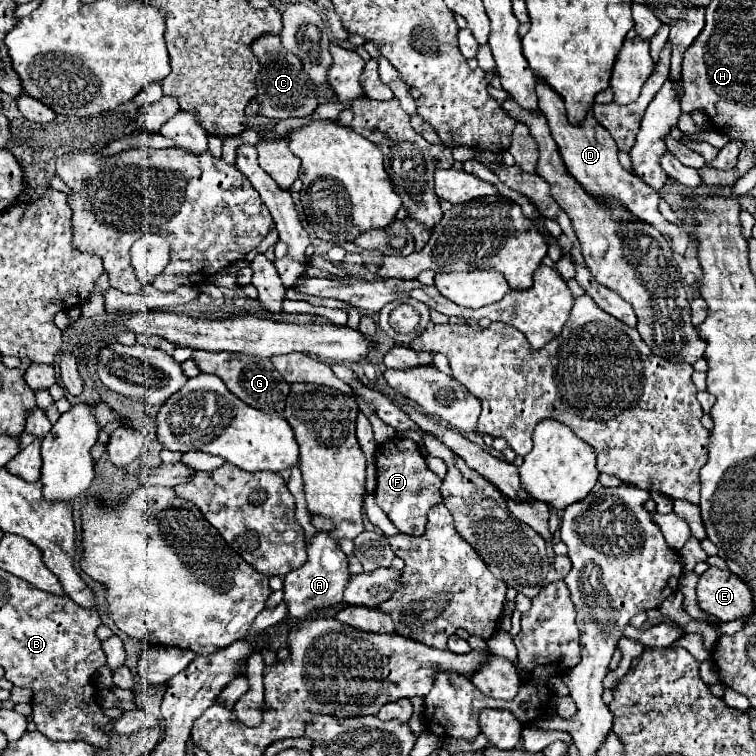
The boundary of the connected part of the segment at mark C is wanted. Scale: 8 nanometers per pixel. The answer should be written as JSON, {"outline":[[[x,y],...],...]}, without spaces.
{"outline":[[[261,35],[251,43],[251,53],[261,63],[261,71],[255,77],[257,95],[255,101],[259,105],[259,115],[269,119],[291,119],[291,117],[311,117],[315,109],[321,105],[321,101],[315,95],[315,87],[307,81],[307,75],[303,73],[303,63],[297,55],[289,53],[279,35]]]}

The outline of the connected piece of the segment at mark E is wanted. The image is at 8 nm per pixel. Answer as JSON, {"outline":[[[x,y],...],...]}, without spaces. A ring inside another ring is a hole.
{"outline":[[[709,567],[697,583],[697,605],[719,621],[733,621],[753,613],[753,597],[747,585],[731,571]]]}

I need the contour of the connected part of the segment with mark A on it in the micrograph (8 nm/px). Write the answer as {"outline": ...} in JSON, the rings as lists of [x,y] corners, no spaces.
{"outline":[[[317,531],[307,547],[307,561],[301,569],[289,571],[283,577],[283,603],[287,607],[287,615],[301,619],[311,611],[321,611],[327,615],[335,615],[339,607],[343,607],[343,591],[349,579],[347,557],[339,549],[339,543],[331,539],[329,531]]]}

